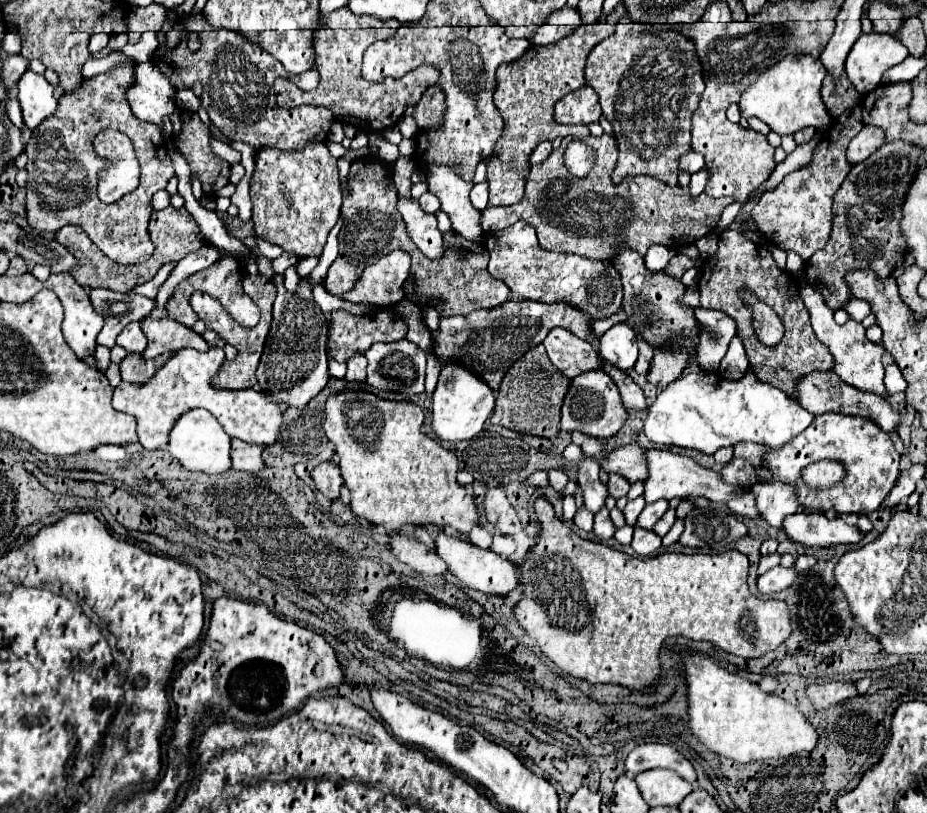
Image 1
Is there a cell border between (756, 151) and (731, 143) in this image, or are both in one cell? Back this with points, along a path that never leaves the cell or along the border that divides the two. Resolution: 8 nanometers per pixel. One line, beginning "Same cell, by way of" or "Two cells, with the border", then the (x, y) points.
Same cell, by way of (752, 154)

